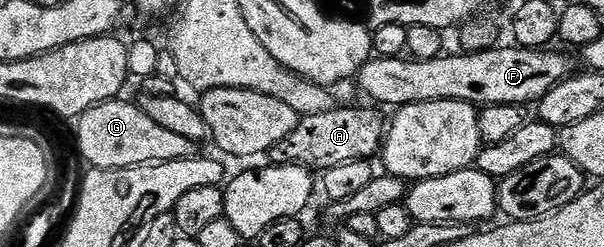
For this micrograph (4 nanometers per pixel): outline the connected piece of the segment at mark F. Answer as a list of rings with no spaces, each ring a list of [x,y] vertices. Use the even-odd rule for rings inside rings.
[[[515,45],[498,47],[463,53],[464,55],[445,53],[439,59],[430,61],[409,58],[408,63],[403,63],[405,60],[400,57],[373,57],[355,75],[354,83],[373,99],[373,104],[385,103],[391,109],[443,99],[461,99],[467,103],[493,107],[503,103],[535,104],[547,91],[554,89],[554,85],[573,74],[571,61],[566,56],[559,55],[556,49],[533,49]]]

